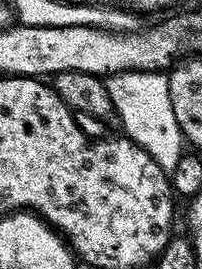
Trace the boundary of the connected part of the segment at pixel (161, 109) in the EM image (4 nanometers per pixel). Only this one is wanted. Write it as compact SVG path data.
M119 71L108 76L107 86L113 102L113 115L125 130L122 131L124 138L142 147L162 171L173 171L183 154L183 140L179 121L175 121L175 113L171 110L168 74L160 71Z

